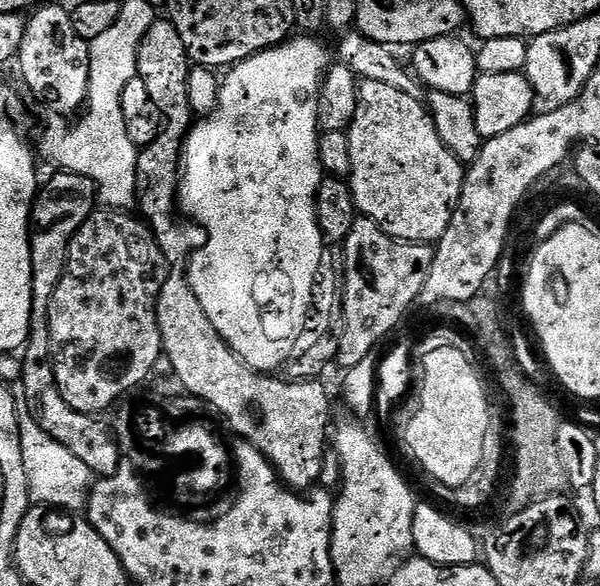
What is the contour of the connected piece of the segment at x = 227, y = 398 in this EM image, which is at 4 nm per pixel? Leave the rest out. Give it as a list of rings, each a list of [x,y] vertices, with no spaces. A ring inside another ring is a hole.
[[[167,18],[155,19],[152,28],[145,33],[140,48],[137,50],[137,70],[138,77],[144,80],[144,86],[148,92],[151,93],[156,108],[160,108],[164,125],[162,128],[162,134],[156,136],[156,140],[152,144],[143,146],[138,151],[138,181],[140,183],[140,207],[142,206],[142,211],[140,211],[141,217],[144,219],[146,225],[149,226],[150,233],[153,234],[156,241],[160,244],[160,252],[164,252],[166,265],[170,268],[170,274],[164,280],[164,288],[158,297],[158,327],[160,328],[160,336],[162,337],[162,352],[166,359],[172,364],[172,368],[174,369],[173,377],[175,379],[178,378],[179,384],[183,386],[182,390],[185,391],[187,395],[197,398],[199,403],[206,405],[207,402],[212,409],[219,410],[219,412],[230,421],[231,428],[238,433],[237,437],[241,439],[241,441],[250,442],[253,446],[258,447],[258,449],[274,463],[279,475],[281,475],[281,477],[288,483],[289,489],[295,492],[305,492],[311,489],[311,487],[317,483],[314,481],[321,476],[322,457],[326,454],[326,446],[328,450],[328,434],[326,438],[326,429],[330,426],[329,392],[321,386],[321,381],[318,380],[287,380],[282,376],[271,376],[269,373],[256,371],[248,364],[244,364],[244,360],[240,360],[240,356],[236,356],[236,352],[232,352],[230,345],[222,339],[220,332],[216,332],[216,328],[212,328],[212,320],[208,320],[208,312],[204,312],[204,308],[200,308],[200,300],[196,300],[196,292],[192,292],[192,284],[190,283],[190,275],[188,273],[190,268],[190,257],[200,248],[204,248],[204,244],[206,243],[206,230],[203,226],[198,225],[197,222],[185,216],[180,216],[180,207],[178,205],[178,183],[180,181],[180,171],[184,166],[184,143],[186,135],[190,133],[190,127],[192,125],[191,102],[187,90],[187,80],[191,69],[192,64],[187,56],[187,49],[184,48],[180,34],[176,31],[175,26],[172,25]]]

